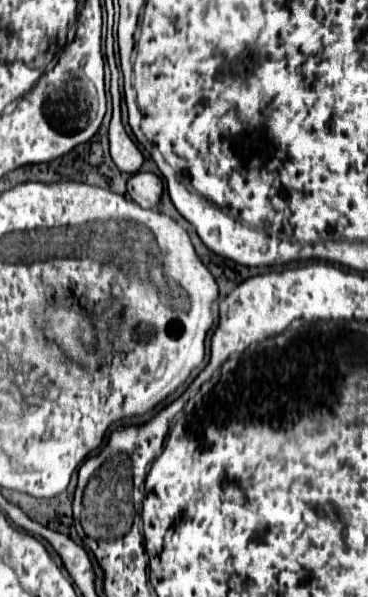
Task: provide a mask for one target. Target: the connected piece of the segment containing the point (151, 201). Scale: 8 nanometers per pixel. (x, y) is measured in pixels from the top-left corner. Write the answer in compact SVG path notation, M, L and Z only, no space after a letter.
M136 172L128 180L128 194L142 208L156 208L162 194L162 182L152 172Z

